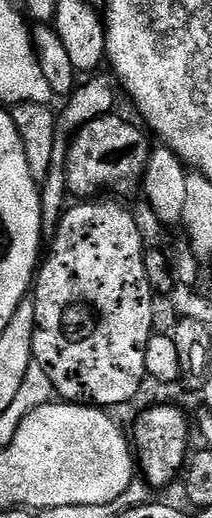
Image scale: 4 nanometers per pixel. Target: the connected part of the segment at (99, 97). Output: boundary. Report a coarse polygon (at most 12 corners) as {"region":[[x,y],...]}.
{"region":[[93,75],[57,113],[52,162],[40,191],[42,225],[55,231],[69,197],[75,133],[115,108],[116,86]]}

